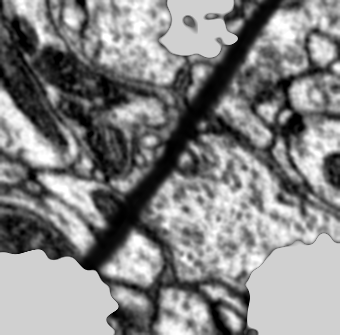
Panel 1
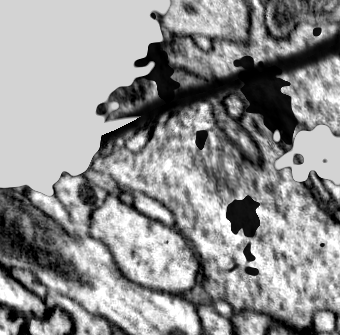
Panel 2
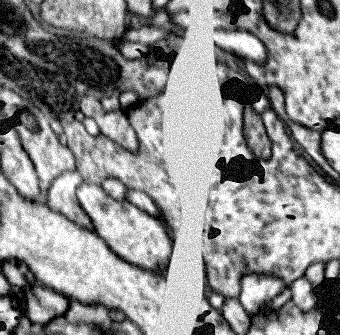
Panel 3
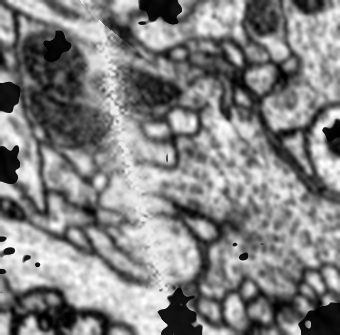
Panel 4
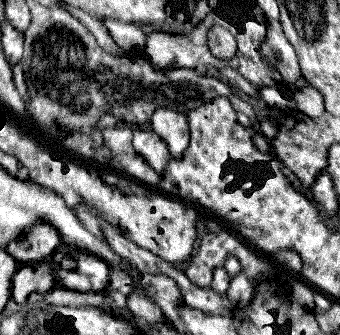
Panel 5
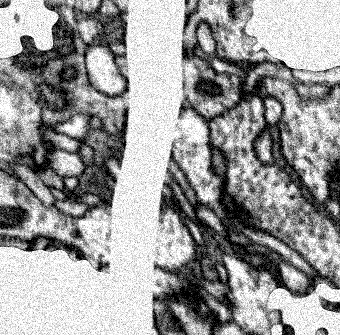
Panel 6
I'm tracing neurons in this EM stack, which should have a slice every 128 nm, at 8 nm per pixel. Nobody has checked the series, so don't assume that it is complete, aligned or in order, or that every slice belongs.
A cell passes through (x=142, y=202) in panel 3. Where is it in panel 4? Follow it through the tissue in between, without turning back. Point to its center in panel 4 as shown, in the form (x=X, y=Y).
(x=203, y=230)

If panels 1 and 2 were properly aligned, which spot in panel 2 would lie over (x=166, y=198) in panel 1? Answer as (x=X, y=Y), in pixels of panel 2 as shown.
(x=196, y=205)

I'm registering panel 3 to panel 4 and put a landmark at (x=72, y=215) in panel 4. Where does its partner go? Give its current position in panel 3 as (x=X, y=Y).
(x=47, y=175)

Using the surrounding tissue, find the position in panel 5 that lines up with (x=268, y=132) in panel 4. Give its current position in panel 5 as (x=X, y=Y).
(x=280, y=165)

